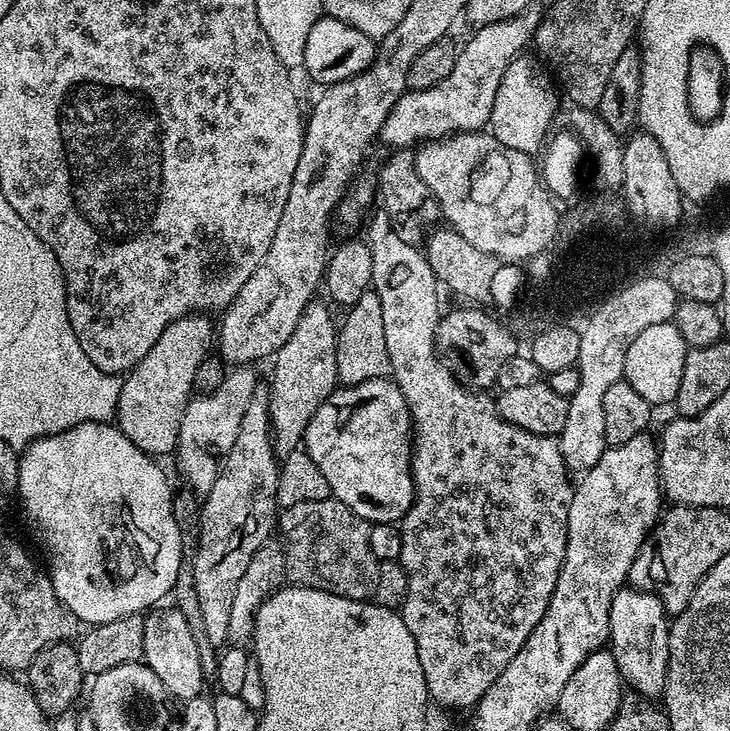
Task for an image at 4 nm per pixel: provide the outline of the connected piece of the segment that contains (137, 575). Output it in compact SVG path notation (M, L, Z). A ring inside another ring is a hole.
M82 422L65 432L43 436L23 449L19 457L18 486L16 487L18 504L20 500L21 506L24 507L24 516L28 519L28 524L32 527L37 542L44 547L44 556L48 559L46 571L48 577L52 579L54 594L58 594L62 606L66 606L76 615L77 621L84 623L85 620L85 625L95 626L114 622L114 618L138 616L147 613L153 606L159 605L163 601L160 599L171 593L174 582L178 578L178 566L182 559L181 539L178 522L174 520L172 513L174 488L168 485L167 474L156 465L159 463L153 457L138 450L138 446L134 446L134 442L130 442L130 438L126 438L126 434L122 434L122 430L112 422L106 424Z

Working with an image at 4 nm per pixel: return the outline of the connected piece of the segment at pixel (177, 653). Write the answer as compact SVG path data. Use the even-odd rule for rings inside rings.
M174 606L164 607L157 607L144 616L143 663L150 670L154 670L154 674L158 674L169 696L180 702L193 700L205 691L206 684L206 677L202 674L202 662L198 662L198 645L194 643L194 634L190 634L190 626L186 618L182 618L180 611Z

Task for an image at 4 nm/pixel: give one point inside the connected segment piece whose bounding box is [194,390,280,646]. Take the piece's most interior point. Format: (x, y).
(238, 513)

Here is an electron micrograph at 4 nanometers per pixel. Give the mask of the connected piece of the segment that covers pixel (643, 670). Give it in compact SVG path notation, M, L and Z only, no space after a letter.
M625 586L614 594L614 602L610 602L608 644L614 662L618 662L621 681L639 696L663 697L670 658L669 627L669 617L653 592Z

